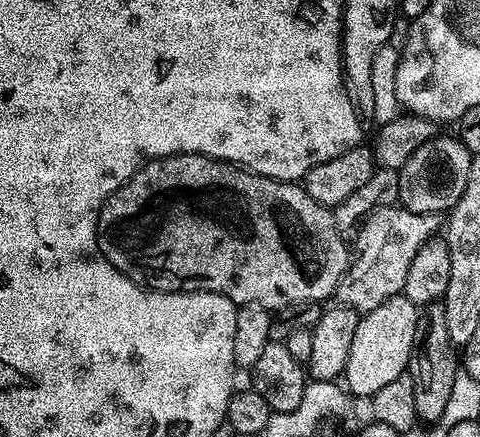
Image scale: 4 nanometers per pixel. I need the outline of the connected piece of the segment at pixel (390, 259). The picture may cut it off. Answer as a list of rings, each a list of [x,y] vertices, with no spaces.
[[[380,206],[367,217],[359,236],[359,252],[354,253],[351,267],[339,283],[337,300],[339,304],[348,304],[362,314],[377,310],[381,302],[400,295],[405,280],[409,278],[409,268],[413,258],[425,247],[427,241],[441,228],[441,216],[438,212],[417,214],[402,206]]]

